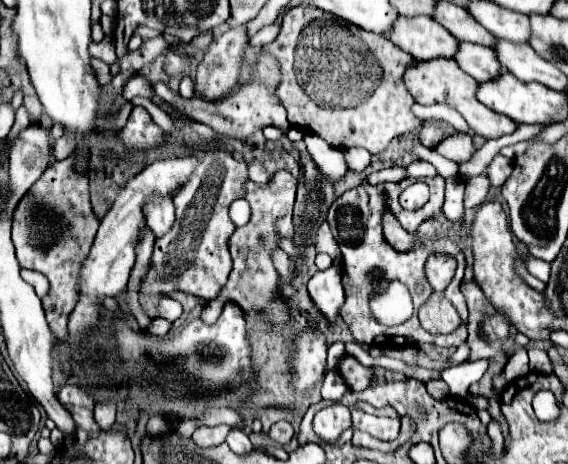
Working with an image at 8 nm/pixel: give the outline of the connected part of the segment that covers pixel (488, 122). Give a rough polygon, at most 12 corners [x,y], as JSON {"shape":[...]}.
{"shape":[[455,59],[415,63],[405,85],[421,105],[447,103],[485,139],[517,123],[477,101]]}

